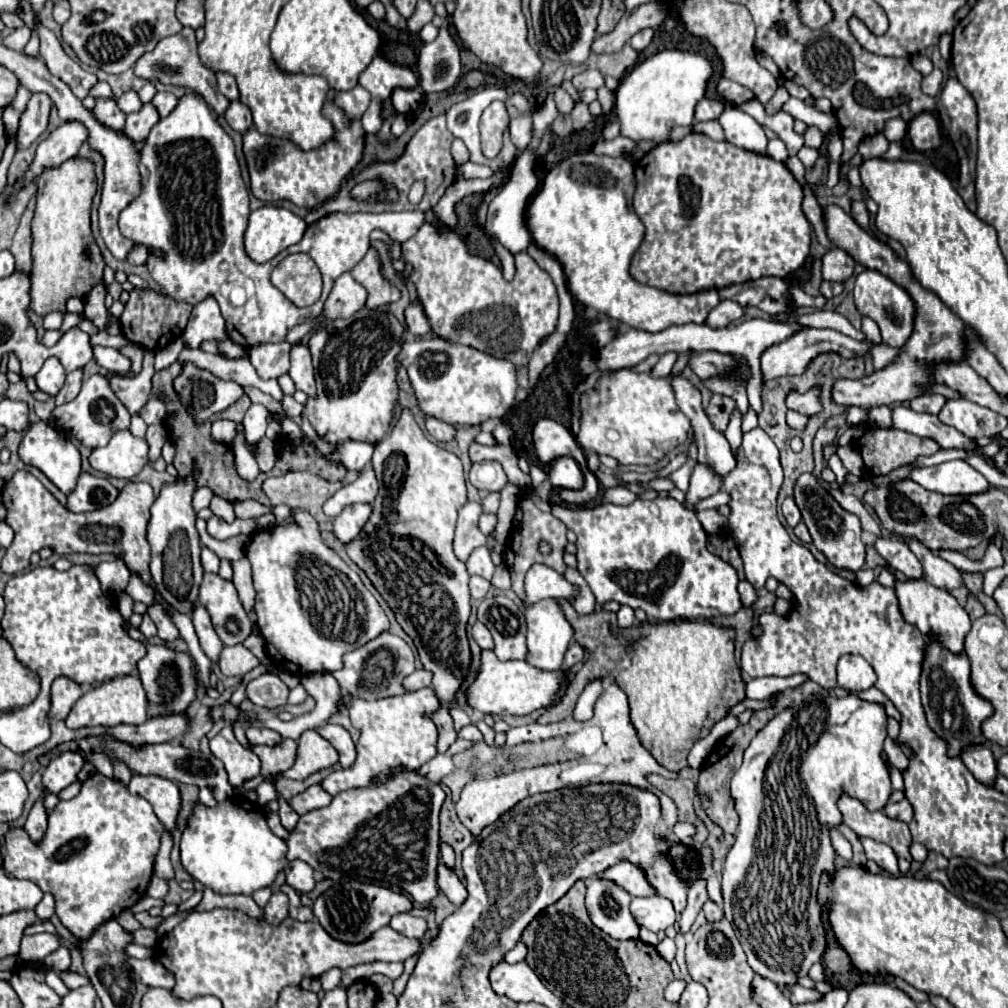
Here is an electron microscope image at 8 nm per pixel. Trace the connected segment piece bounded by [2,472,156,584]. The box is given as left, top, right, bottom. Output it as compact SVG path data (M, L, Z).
M16 472L12 480L6 482L2 490L2 503L6 506L6 522L14 530L14 540L2 560L2 570L6 574L16 574L30 564L30 554L42 548L52 548L56 554L114 554L122 558L132 574L136 574L144 584L152 584L150 578L150 546L146 540L146 524L150 520L150 506L154 502L154 492L146 482L128 482L118 498L94 512L74 514L66 510L38 478L28 472Z

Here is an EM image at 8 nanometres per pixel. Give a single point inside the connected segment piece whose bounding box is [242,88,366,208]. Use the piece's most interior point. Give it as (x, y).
(279, 170)

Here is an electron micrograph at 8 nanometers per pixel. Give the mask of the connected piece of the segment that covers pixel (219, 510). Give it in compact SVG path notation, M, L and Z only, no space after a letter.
M214 496L214 498L212 498L212 512L214 512L218 518L226 520L226 522L232 522L232 520L236 518L236 516L234 516L234 506L232 506L228 500L220 498L220 496Z

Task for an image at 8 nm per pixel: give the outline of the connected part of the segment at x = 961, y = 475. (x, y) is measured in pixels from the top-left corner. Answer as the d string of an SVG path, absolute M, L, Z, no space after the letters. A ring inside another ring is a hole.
M952 460L938 466L912 470L908 480L920 484L926 490L952 496L970 496L990 490L988 480L964 460Z

